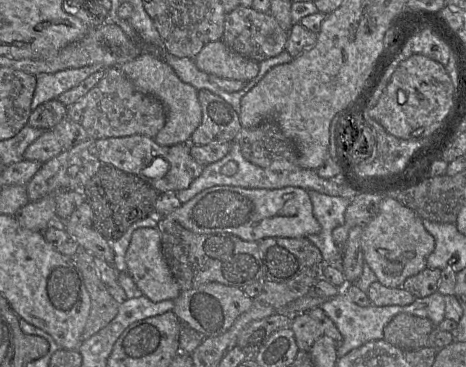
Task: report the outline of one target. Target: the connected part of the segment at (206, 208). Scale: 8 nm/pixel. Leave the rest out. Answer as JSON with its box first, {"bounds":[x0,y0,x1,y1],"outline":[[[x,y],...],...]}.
{"bounds":[156,185,321,242],"outline":[[[229,185],[214,186],[214,187],[205,189],[202,192],[198,193],[191,200],[182,204],[179,208],[168,213],[167,215],[156,216],[157,219],[159,219],[160,217],[166,217],[174,222],[177,222],[184,228],[186,228],[194,233],[198,233],[198,234],[230,233],[245,241],[254,241],[254,242],[258,242],[262,239],[271,238],[271,237],[307,238],[308,236],[313,235],[313,234],[318,234],[321,231],[321,226],[313,214],[313,206],[312,206],[312,202],[311,202],[310,196],[308,194],[308,191],[306,191],[303,188],[299,188],[299,187],[284,187],[281,189],[250,189],[250,188],[243,188],[243,187],[238,187],[238,186],[229,186]]]}

